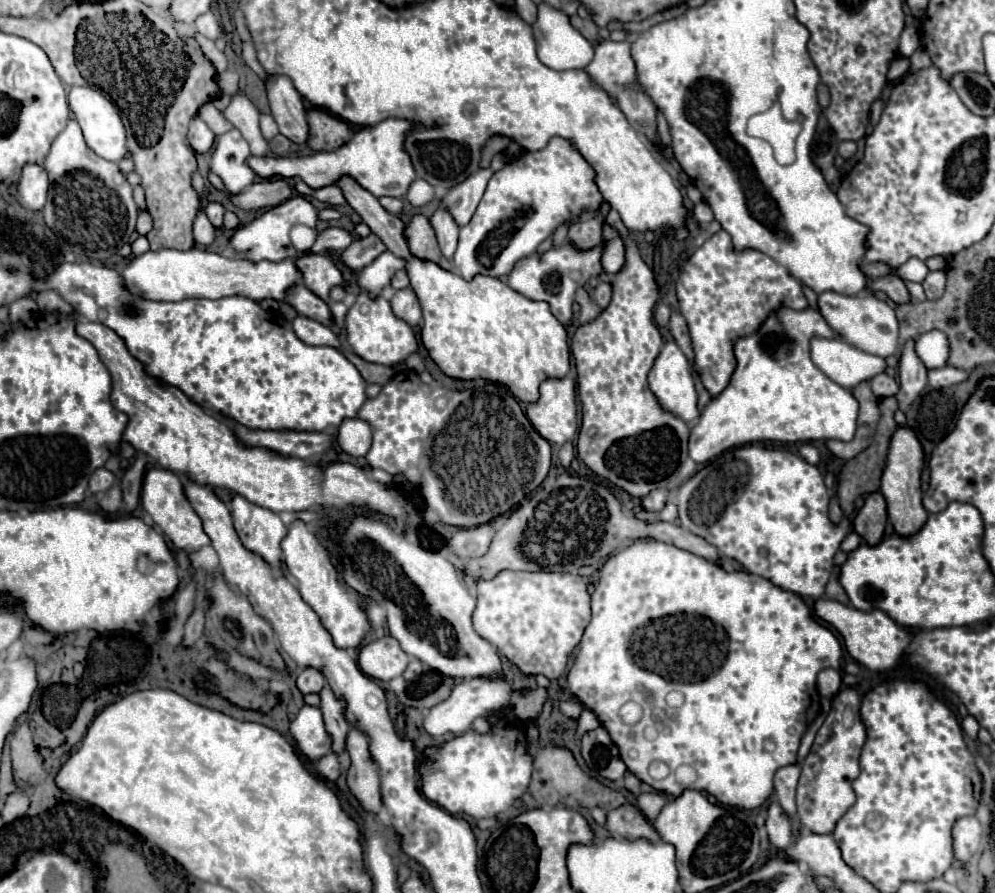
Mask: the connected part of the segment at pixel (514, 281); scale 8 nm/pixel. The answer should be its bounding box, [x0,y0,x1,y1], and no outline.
[508,239,606,325]

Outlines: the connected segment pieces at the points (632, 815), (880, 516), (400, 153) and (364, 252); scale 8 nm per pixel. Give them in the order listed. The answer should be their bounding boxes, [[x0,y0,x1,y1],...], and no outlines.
[[606,803,660,843],[854,491,886,547],[248,119,416,197],[342,233,386,271]]

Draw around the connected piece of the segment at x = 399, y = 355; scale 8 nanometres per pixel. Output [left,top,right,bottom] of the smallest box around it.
[346,293,418,367]

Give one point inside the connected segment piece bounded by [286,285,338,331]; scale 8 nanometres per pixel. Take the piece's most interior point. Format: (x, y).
(307, 303)

